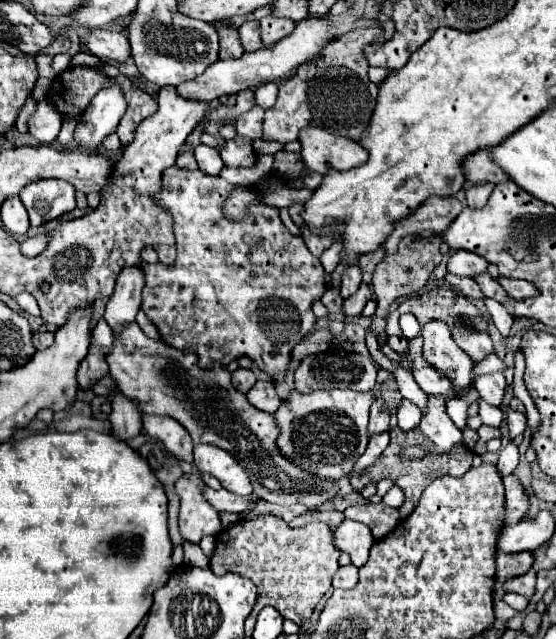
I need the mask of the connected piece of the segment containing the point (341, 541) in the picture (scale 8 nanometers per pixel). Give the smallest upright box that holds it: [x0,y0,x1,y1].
[334,520,374,568]

